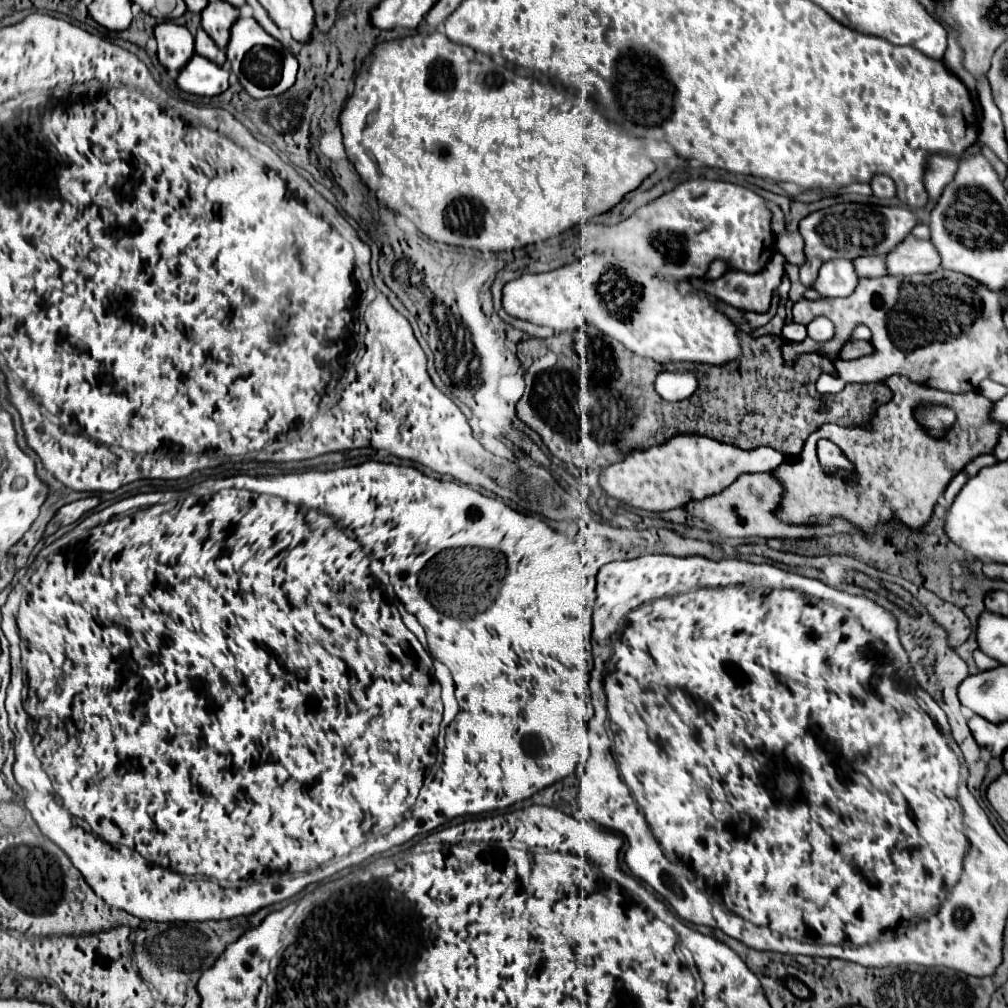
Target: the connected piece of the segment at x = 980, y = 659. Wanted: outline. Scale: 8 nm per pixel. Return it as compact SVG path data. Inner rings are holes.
M975 649L973 659L975 659L975 663L977 663L977 667L979 667L981 671L985 671L985 669L991 669L991 667L997 667L997 665L999 665L999 663L995 663L991 657L987 657L985 653L981 653L981 649Z

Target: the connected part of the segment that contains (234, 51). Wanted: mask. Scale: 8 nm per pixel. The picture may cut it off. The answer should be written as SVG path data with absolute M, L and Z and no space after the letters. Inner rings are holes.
M239 17L233 23L231 39L229 39L225 53L227 53L227 61L231 63L231 69L237 75L239 83L255 99L279 95L285 89L289 89L299 69L297 57L291 51L287 51L281 41L277 41L267 31L263 31L263 27L253 17Z

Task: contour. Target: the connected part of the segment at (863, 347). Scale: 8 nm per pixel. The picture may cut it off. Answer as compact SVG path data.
M849 341L843 345L841 349L841 359L857 359L857 357L863 357L863 355L869 355L873 351L871 343L869 341Z

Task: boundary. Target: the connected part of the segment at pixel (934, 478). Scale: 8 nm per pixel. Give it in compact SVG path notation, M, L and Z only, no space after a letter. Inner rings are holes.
M893 375L883 382L893 389L893 399L881 405L867 425L839 427L825 423L805 441L805 447L799 455L785 459L773 471L773 477L783 485L781 505L775 511L779 521L791 525L827 525L835 517L841 517L861 531L871 533L881 521L881 507L889 507L895 499L895 521L911 531L919 531L931 519L933 507L945 493L949 481L973 457L993 451L1001 427L987 419L991 401L981 393L945 393L913 383L903 375ZM921 405L947 405L957 413L957 421L945 433L945 437L935 439L925 431L923 425L919 425L915 419L915 409ZM821 437L837 443L853 461L859 475L855 483L843 483L841 475L831 477L823 473L815 453Z

